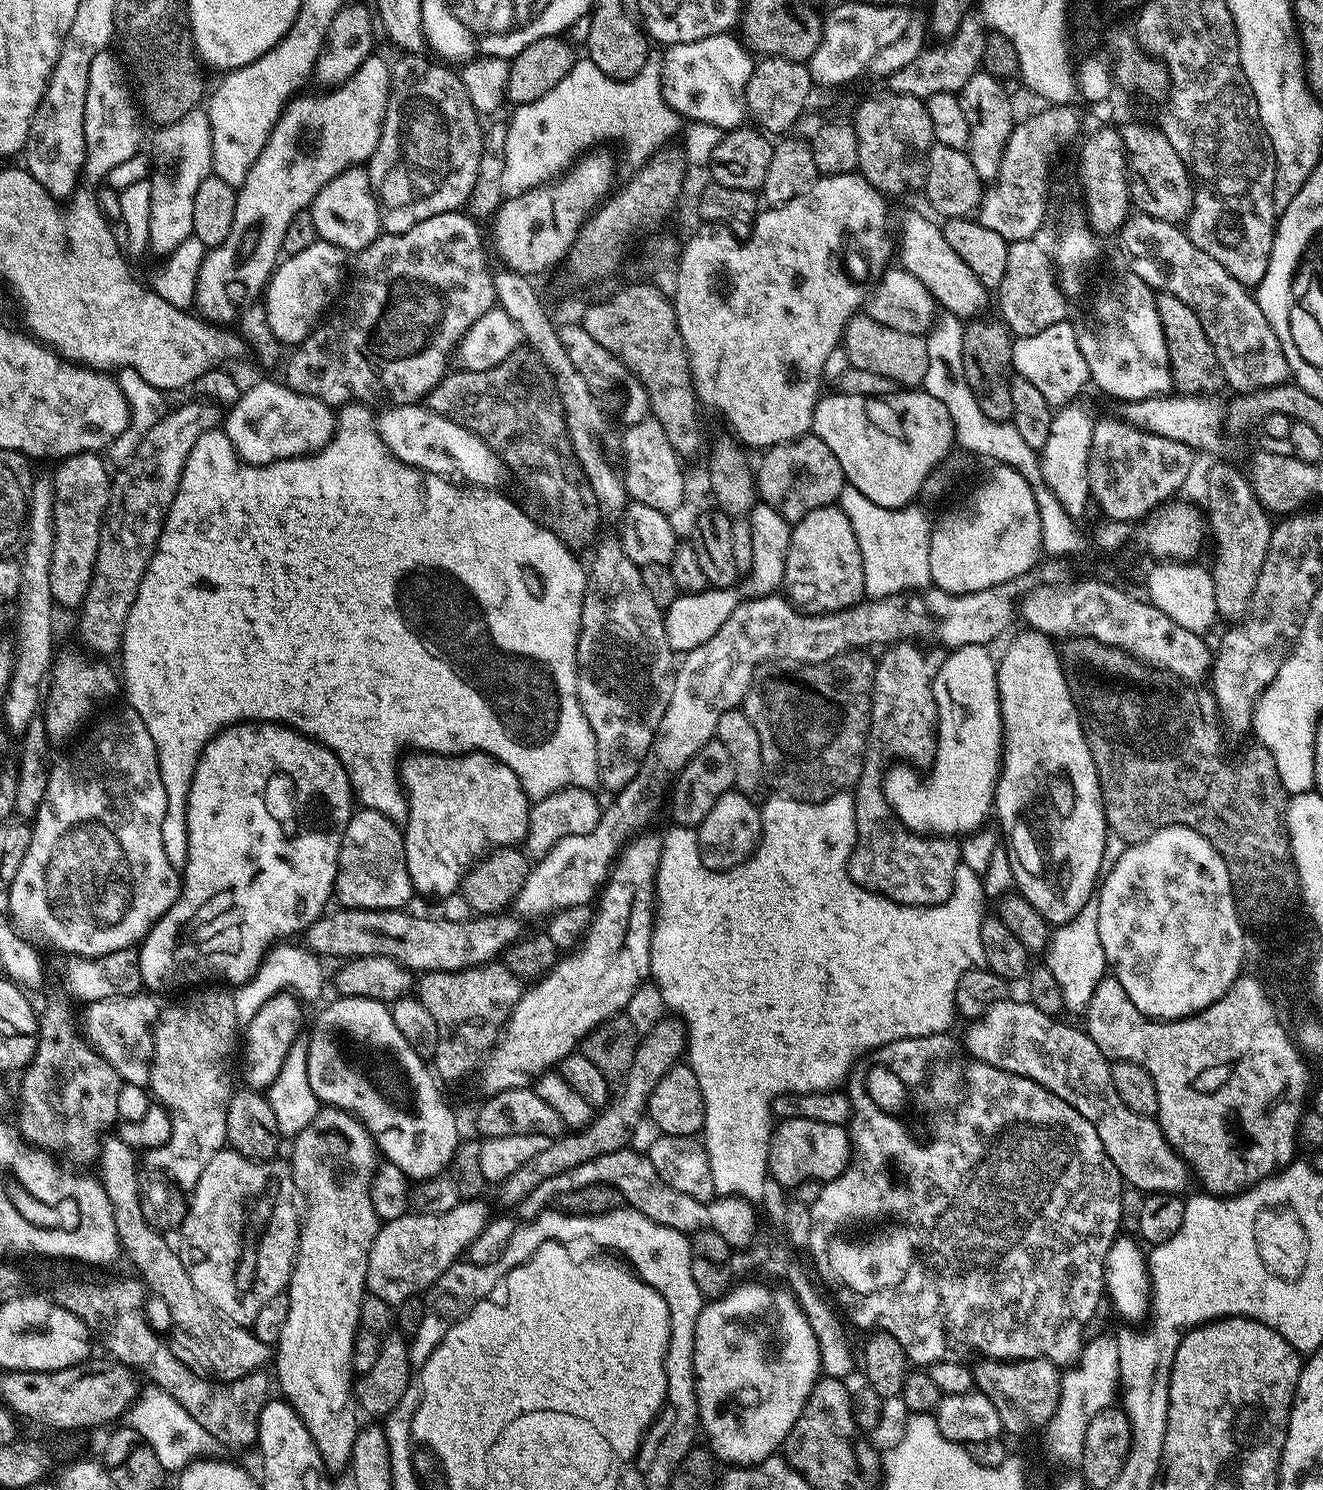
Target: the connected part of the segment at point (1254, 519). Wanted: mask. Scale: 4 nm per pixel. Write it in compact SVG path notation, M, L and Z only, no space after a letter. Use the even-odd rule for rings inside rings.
M1232 464L1214 465L1204 480L1204 492L1208 495L1206 528L1211 543L1216 543L1216 561L1210 564L1216 614L1221 621L1235 622L1246 614L1254 586L1258 586L1258 574L1262 574L1262 562L1266 562L1266 550L1270 550L1274 520L1258 502L1247 475Z

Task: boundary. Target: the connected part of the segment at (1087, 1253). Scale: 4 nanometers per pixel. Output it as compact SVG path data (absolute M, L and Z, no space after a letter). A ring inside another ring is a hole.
M939 1032L918 1038L906 1038L893 1044L887 1044L873 1050L874 1060L888 1062L910 1088L916 1088L916 1102L922 1102L928 1118L928 1124L934 1124L934 1142L924 1148L926 1136L914 1142L916 1132L914 1116L906 1114L902 1108L888 1108L876 1112L868 1096L858 1086L860 1074L848 1075L846 1091L852 1101L853 1129L864 1124L864 1136L868 1140L857 1139L854 1144L854 1162L849 1163L838 1178L824 1184L821 1197L811 1206L812 1218L830 1222L832 1240L836 1244L846 1246L870 1246L884 1238L890 1238L894 1232L900 1232L908 1238L910 1258L908 1266L900 1280L888 1286L880 1286L874 1290L862 1290L860 1312L852 1312L847 1319L860 1328L885 1332L898 1338L898 1346L906 1350L909 1361L916 1366L931 1366L936 1363L958 1363L967 1361L967 1356L977 1352L977 1357L990 1360L1048 1360L1057 1366L1071 1366L1080 1359L1080 1351L1084 1349L1086 1335L1084 1327L1096 1316L1100 1308L1100 1299L1106 1296L1104 1287L1104 1263L1110 1246L1121 1235L1120 1219L1124 1216L1124 1192L1126 1185L1120 1179L1114 1162L1110 1162L1110 1154L1106 1154L1106 1146L1102 1146L1102 1138L1098 1138L1098 1130L1070 1106L1070 1102L1062 1102L1058 1094L1046 1090L1046 1086L1038 1086L1030 1078L1022 1078L1018 1074L998 1074L998 1069L990 1070L990 1065L976 1060L964 1051L961 1041L948 1032Z

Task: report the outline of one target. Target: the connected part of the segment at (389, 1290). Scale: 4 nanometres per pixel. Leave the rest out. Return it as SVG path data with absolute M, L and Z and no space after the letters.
M464 1198L454 1206L454 1210L445 1212L409 1211L406 1216L385 1220L374 1238L374 1246L368 1251L368 1269L366 1270L366 1288L369 1293L382 1298L387 1304L399 1306L406 1298L427 1293L432 1284L448 1271L451 1264L457 1263L467 1253L470 1242L482 1234L490 1219L487 1199Z

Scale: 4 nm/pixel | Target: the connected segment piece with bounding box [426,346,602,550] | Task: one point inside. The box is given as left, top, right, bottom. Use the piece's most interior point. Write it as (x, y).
(515, 407)

